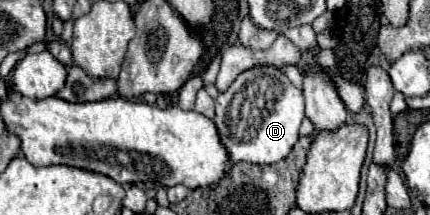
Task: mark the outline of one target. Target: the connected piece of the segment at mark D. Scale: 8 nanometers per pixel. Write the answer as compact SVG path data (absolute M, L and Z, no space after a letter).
M255 67L241 73L227 91L219 93L213 123L231 163L247 161L253 165L271 165L289 155L299 139L303 117L303 93L293 87L287 75L275 67Z

